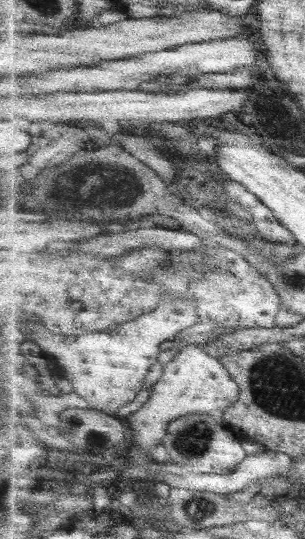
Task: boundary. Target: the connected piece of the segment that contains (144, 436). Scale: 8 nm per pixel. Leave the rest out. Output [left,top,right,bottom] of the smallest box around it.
[125,345,241,454]

